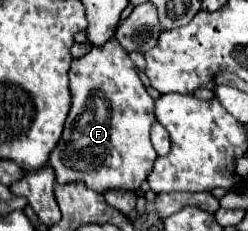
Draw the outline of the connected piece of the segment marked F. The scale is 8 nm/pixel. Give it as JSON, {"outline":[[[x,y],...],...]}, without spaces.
{"outline":[[[110,40],[100,48],[92,46],[86,56],[74,58],[70,66],[70,94],[72,108],[66,118],[62,138],[50,154],[50,166],[56,172],[56,182],[84,182],[90,190],[96,192],[138,190],[140,184],[148,178],[154,160],[158,158],[150,142],[150,128],[156,122],[154,98],[142,86],[134,62],[116,40]]]}

